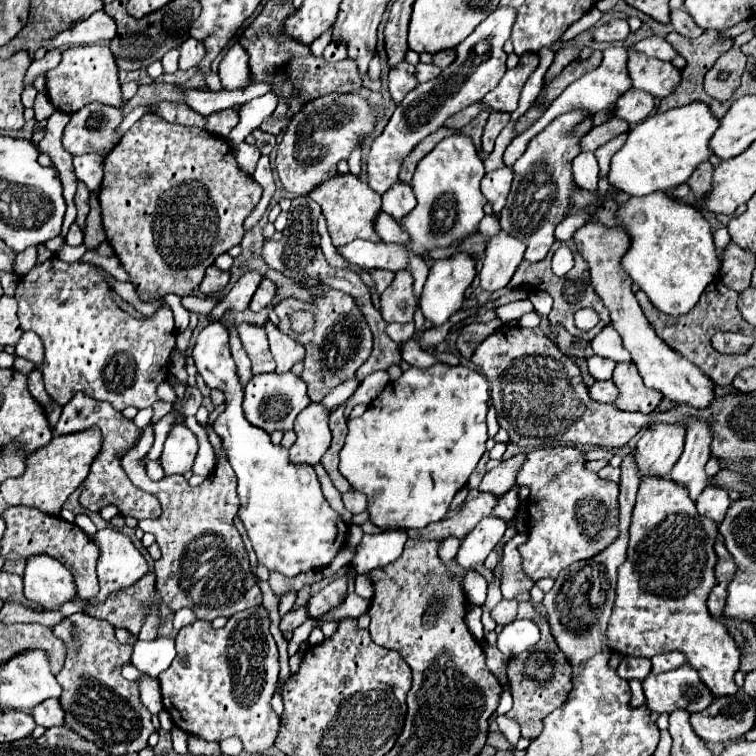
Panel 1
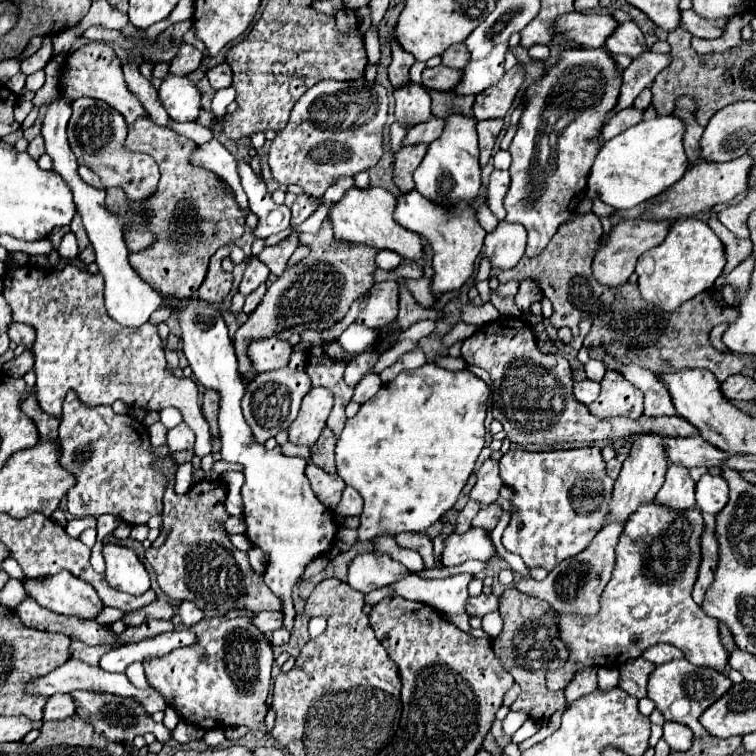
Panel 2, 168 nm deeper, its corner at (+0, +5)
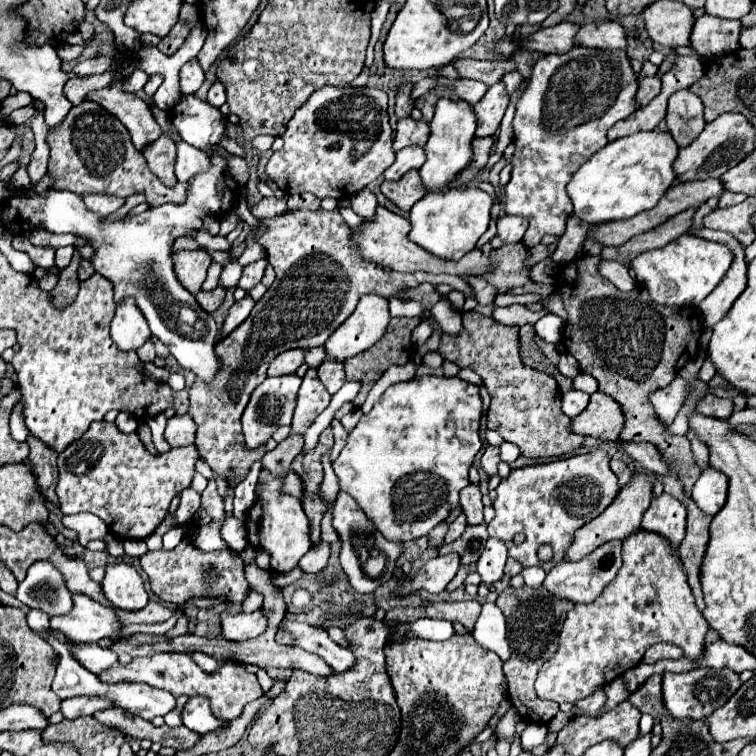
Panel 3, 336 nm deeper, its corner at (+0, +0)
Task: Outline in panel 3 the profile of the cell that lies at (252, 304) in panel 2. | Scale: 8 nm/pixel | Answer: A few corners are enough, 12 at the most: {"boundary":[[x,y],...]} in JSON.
{"boundary":[[249,295],[235,301],[221,327],[221,337],[249,317],[255,301]]}

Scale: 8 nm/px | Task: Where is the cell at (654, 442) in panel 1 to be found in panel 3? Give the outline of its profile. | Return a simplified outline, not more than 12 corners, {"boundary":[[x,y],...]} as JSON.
{"boundary":[[645,475],[619,491],[595,521],[577,529],[569,561],[639,531],[651,503]]}

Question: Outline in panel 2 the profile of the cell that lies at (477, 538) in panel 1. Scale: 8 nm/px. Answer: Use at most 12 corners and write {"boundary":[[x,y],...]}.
{"boundary":[[471,528],[453,534],[443,566],[489,560],[495,544],[489,532]]}

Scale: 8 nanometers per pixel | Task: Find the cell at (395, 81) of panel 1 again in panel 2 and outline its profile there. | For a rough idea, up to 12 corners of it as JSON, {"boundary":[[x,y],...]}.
{"boundary":[[423,84],[395,90],[395,118],[419,124],[431,116]]}

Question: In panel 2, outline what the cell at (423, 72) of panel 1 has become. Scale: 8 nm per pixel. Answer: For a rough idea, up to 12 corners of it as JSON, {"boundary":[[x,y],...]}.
{"boundary":[[447,66],[423,70],[429,90],[451,90],[459,82],[459,70]]}

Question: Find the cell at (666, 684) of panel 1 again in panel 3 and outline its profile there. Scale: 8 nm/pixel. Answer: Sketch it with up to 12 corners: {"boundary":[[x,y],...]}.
{"boundary":[[731,669],[665,673],[663,703],[677,719],[707,719],[731,699]]}

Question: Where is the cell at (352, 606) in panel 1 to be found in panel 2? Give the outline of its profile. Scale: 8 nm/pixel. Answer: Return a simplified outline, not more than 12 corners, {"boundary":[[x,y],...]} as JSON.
{"boundary":[[411,572],[365,596],[431,604],[445,614],[467,614],[471,574],[435,580]]}

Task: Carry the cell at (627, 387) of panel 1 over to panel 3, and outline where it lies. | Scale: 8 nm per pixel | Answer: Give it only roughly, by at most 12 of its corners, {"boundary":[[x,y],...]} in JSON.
{"boundary":[[597,391],[571,431],[617,441],[623,413],[615,399]]}

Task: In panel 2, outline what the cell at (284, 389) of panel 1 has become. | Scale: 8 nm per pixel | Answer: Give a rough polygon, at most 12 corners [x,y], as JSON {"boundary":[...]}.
{"boundary":[[307,372],[257,374],[241,408],[257,440],[287,430],[311,390]]}

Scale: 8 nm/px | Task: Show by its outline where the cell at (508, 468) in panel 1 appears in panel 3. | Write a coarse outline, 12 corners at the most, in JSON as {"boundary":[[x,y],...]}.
{"boundary":[[467,485],[459,503],[467,525],[483,523],[483,503],[477,485]]}

